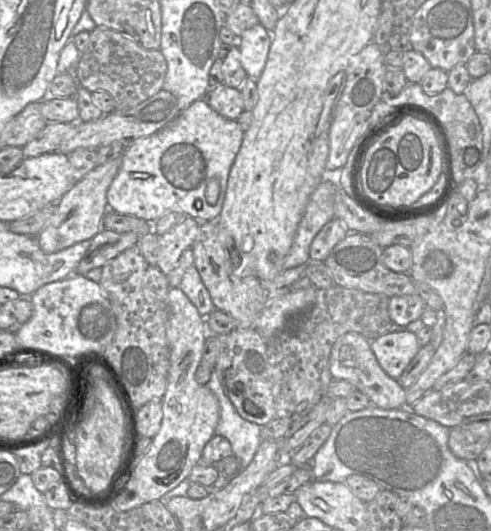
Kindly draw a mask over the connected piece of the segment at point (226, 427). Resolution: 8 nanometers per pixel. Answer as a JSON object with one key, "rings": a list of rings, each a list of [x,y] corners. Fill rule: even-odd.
{"rings":[[[212,371],[206,386],[217,397],[220,406],[220,418],[215,434],[225,437],[231,444],[233,455],[239,460],[241,470],[245,469],[254,458],[263,439],[261,427],[243,419],[225,394],[217,371]]]}

